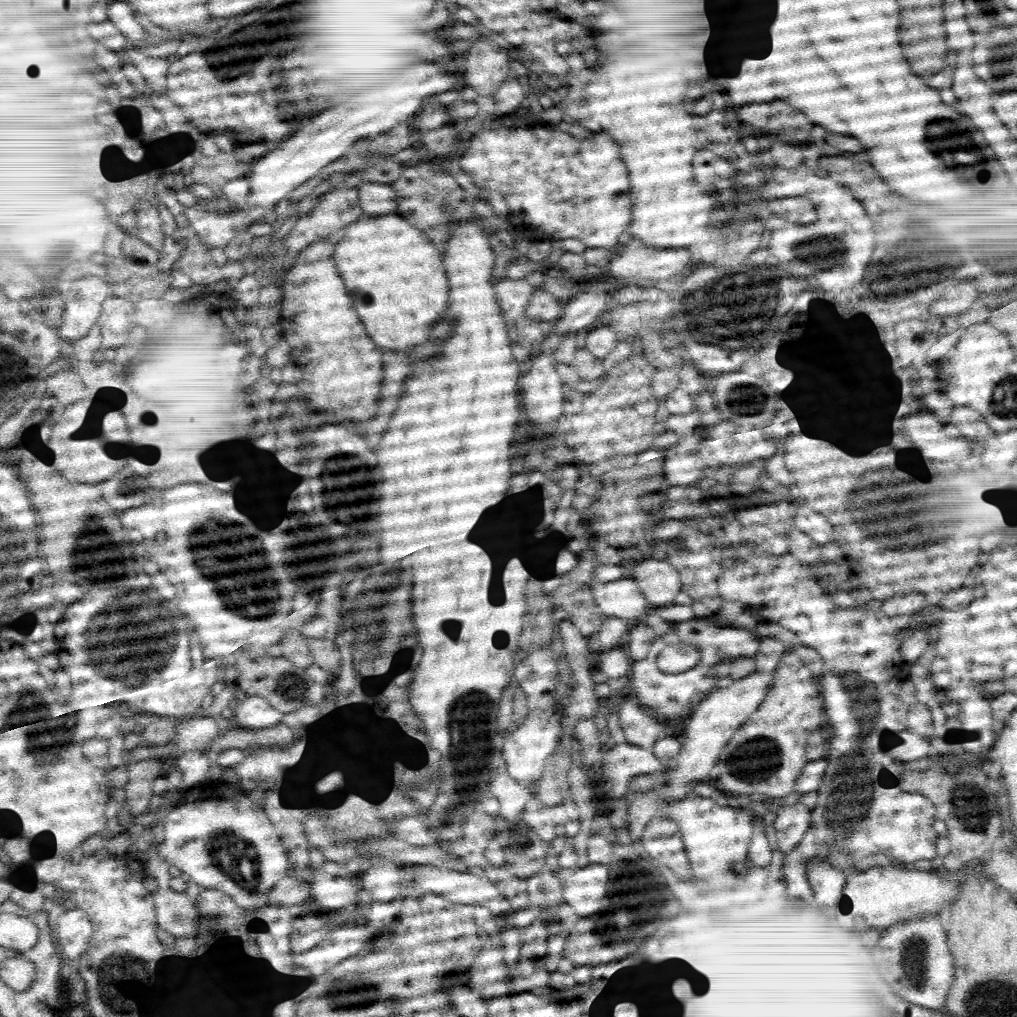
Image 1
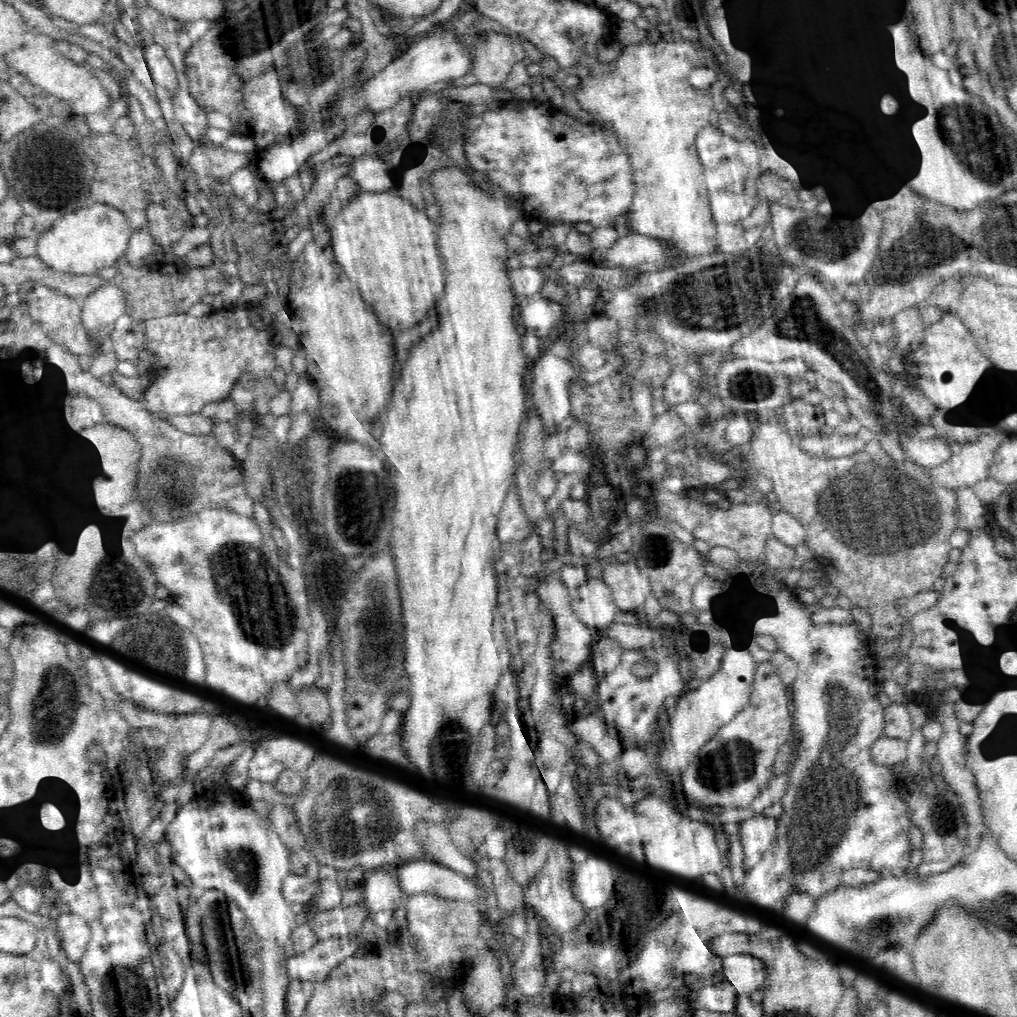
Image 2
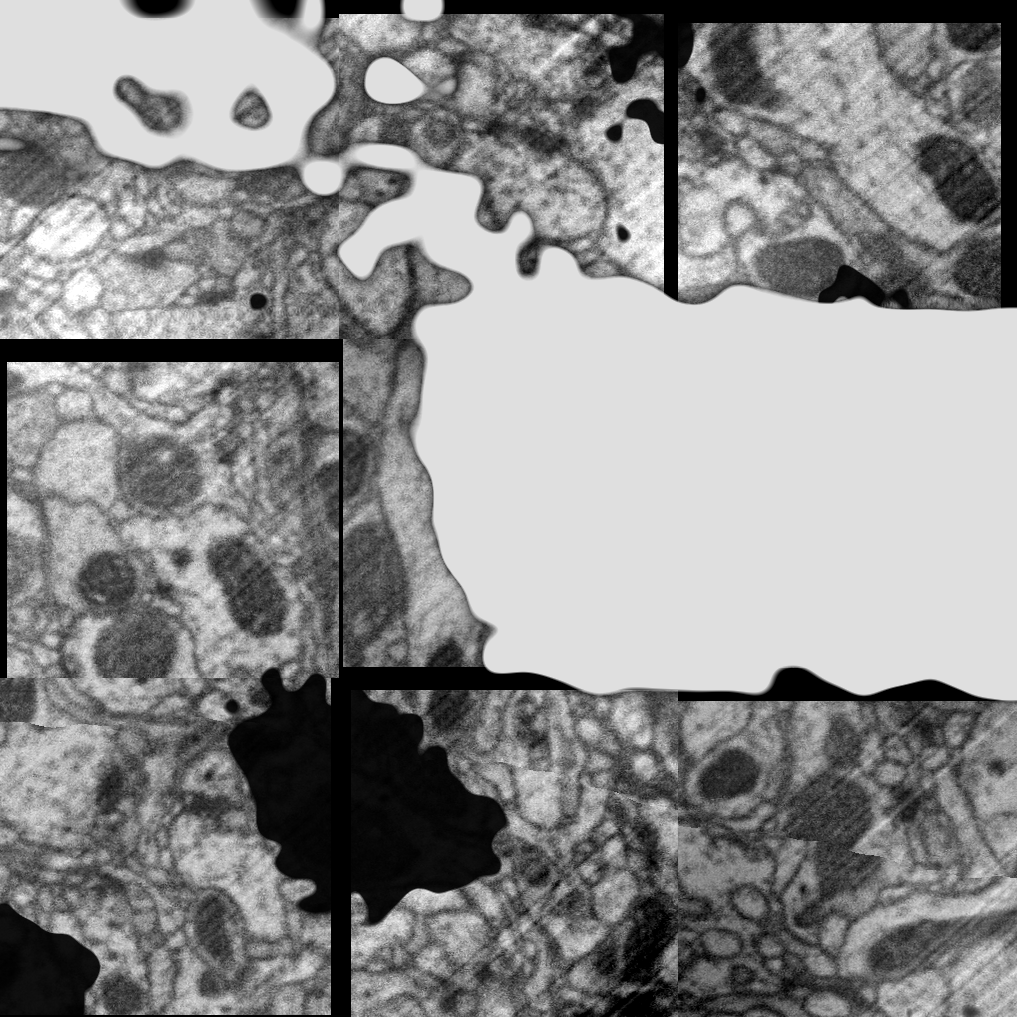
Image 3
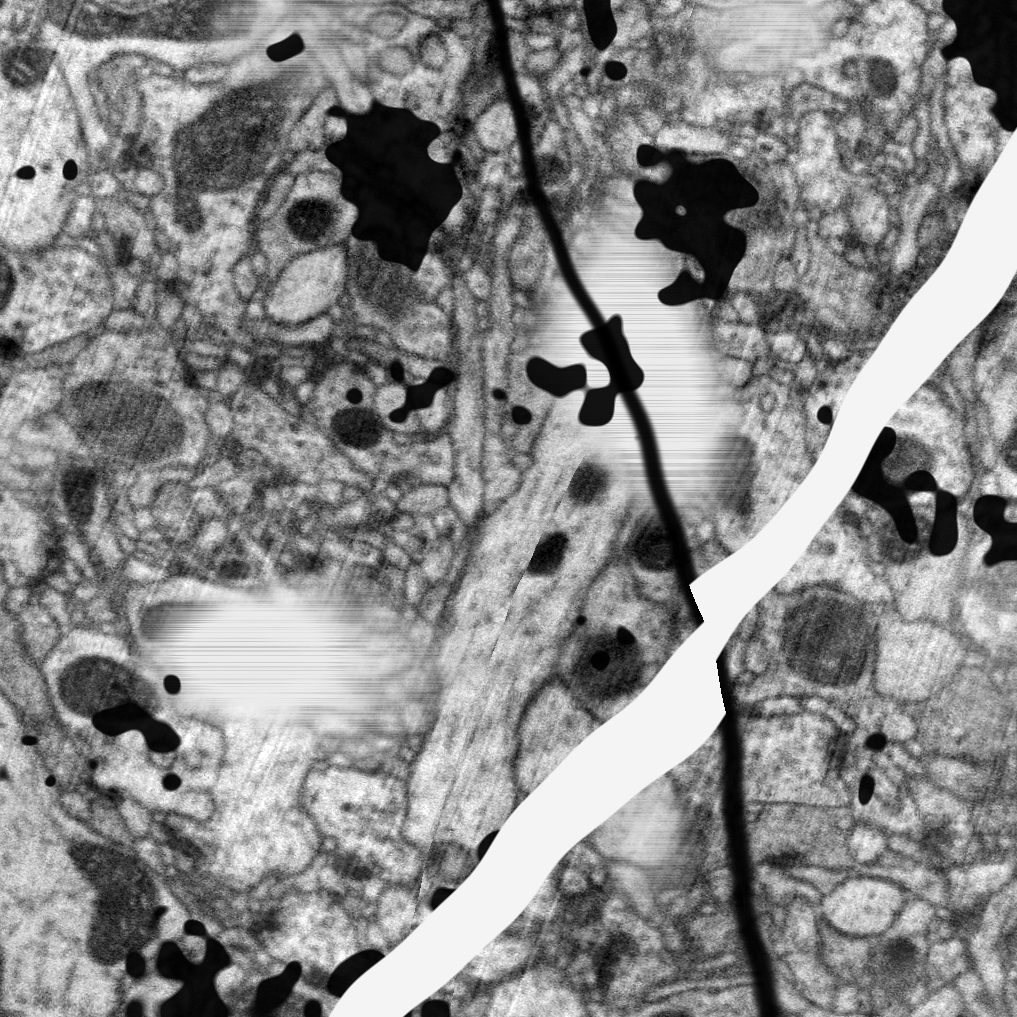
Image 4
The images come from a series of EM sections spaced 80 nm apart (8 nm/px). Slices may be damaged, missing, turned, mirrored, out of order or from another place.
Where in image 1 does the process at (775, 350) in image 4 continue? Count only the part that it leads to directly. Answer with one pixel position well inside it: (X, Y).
(256, 713)

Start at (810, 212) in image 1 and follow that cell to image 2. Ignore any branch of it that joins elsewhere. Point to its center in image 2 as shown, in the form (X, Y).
(644, 98)

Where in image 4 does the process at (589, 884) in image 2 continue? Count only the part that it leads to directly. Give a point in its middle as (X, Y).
(495, 128)

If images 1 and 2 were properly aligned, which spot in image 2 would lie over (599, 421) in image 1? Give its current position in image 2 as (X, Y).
(603, 407)

